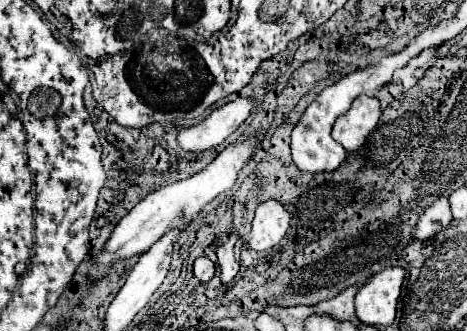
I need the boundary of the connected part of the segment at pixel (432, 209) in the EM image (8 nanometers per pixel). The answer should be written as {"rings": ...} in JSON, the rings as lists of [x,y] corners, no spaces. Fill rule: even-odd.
{"rings":[[[439,197],[433,201],[433,205],[429,205],[423,215],[417,221],[417,229],[415,229],[415,239],[419,241],[427,241],[433,235],[437,235],[439,231],[443,231],[445,227],[449,227],[451,223],[451,209],[449,209],[449,199],[447,197]]]}

